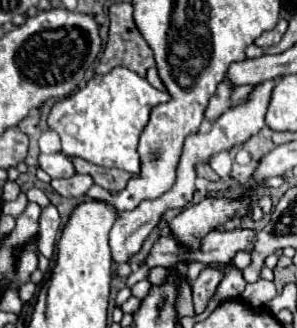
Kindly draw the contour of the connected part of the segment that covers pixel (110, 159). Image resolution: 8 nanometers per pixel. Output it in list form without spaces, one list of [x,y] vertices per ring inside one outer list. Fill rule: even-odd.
[[[114,67],[106,75],[92,77],[84,89],[78,89],[74,95],[54,103],[48,115],[48,125],[60,133],[64,155],[82,157],[102,167],[116,167],[128,171],[130,175],[138,175],[138,137],[148,123],[152,107],[166,101],[170,101],[170,95],[166,91],[154,89],[146,77],[140,77],[126,67]],[[66,125],[76,125],[76,135],[64,133],[62,129]]]

